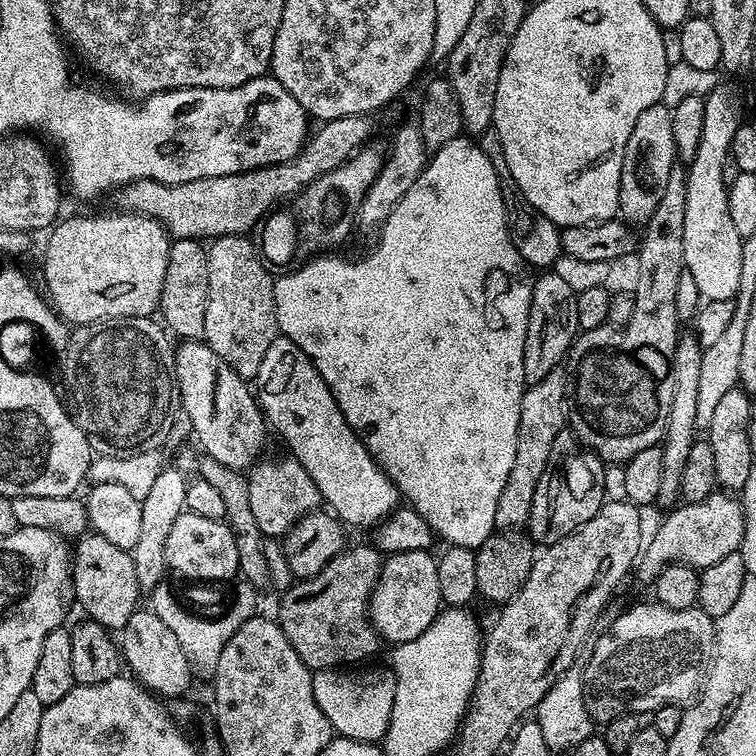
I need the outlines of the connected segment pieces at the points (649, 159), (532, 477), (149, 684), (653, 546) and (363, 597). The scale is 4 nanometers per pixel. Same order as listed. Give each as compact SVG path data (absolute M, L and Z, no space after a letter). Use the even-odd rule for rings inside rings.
M658 103L650 106L650 110L642 110L642 114L638 114L638 122L634 122L634 130L630 130L630 142L626 142L626 154L622 158L618 209L619 219L629 225L647 224L650 214L654 214L654 206L658 206L660 190L666 178L670 178L670 170L677 167L678 157L671 120L672 108Z
M563 367L550 370L546 378L525 387L520 403L518 450L514 450L514 467L510 469L510 478L506 478L506 486L502 486L498 510L494 513L497 529L508 530L513 526L527 525L530 506L534 506L534 490L538 490L538 482L542 482L542 474L556 450L556 442L566 428L566 397L569 392L570 381Z
M136 611L130 618L130 622L126 622L126 626L122 629L122 635L119 637L118 643L127 671L148 692L160 698L165 698L164 696L168 696L167 698L184 698L189 695L188 687L192 684L194 669L188 663L181 643L174 638L173 631L158 618L154 611Z
M724 490L712 492L702 502L681 503L667 513L660 524L660 529L652 536L652 541L643 545L638 557L638 572L648 582L655 581L668 564L686 564L689 568L702 569L714 566L726 554L740 550L744 537L744 506L735 495Z
M371 543L368 544L356 544L353 548L352 545L345 547L344 551L339 552L318 574L305 580L297 579L292 587L279 597L280 629L286 634L290 646L294 646L298 658L302 658L302 662L310 670L356 666L367 661L364 659L376 652L378 633L372 626L372 618L368 614L368 603L372 601L372 592L376 589L376 583L380 577L382 553L379 548Z

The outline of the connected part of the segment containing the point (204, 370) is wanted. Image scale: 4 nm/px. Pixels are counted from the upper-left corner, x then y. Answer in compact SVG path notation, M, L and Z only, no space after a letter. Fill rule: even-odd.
M184 340L183 342L177 343L174 348L176 354L176 362L174 365L174 384L178 389L178 400L184 403L184 412L188 415L188 420L192 423L192 428L196 431L196 440L198 443L204 447L202 450L204 456L209 456L214 458L218 462L222 462L222 466L227 468L234 468L237 470L248 470L251 469L252 465L256 463L257 460L261 459L262 453L260 452L264 448L264 428L266 432L266 421L264 418L263 411L258 403L257 397L254 395L253 389L250 387L249 381L243 380L235 370L230 367L226 362L222 362L214 354L214 350L210 345L204 343L201 340Z

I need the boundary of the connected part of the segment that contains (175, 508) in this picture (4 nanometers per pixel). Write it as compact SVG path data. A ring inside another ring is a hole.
M184 452L176 460L176 468L161 467L158 479L154 481L154 487L150 489L150 494L140 502L142 510L142 527L138 533L138 542L132 547L132 561L138 570L138 582L140 591L144 594L152 593L156 584L165 579L168 563L166 562L166 534L174 527L174 518L178 518L184 513L186 502L186 490L190 483L188 471L194 468L192 456Z

